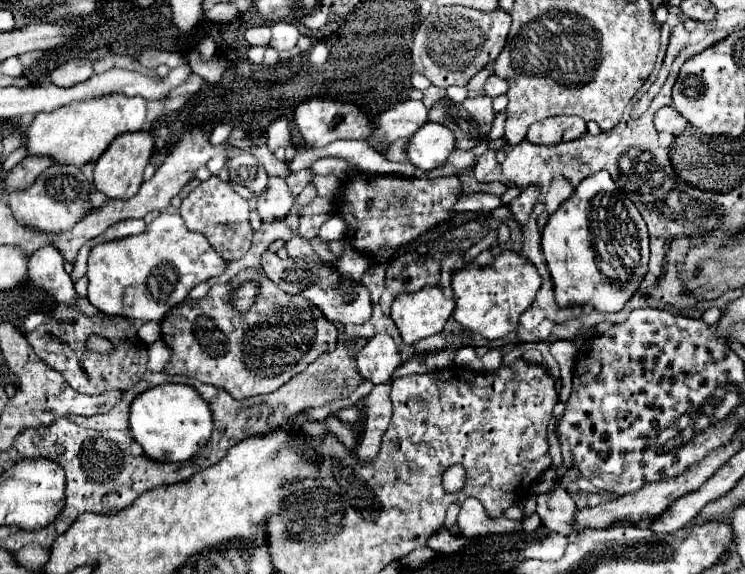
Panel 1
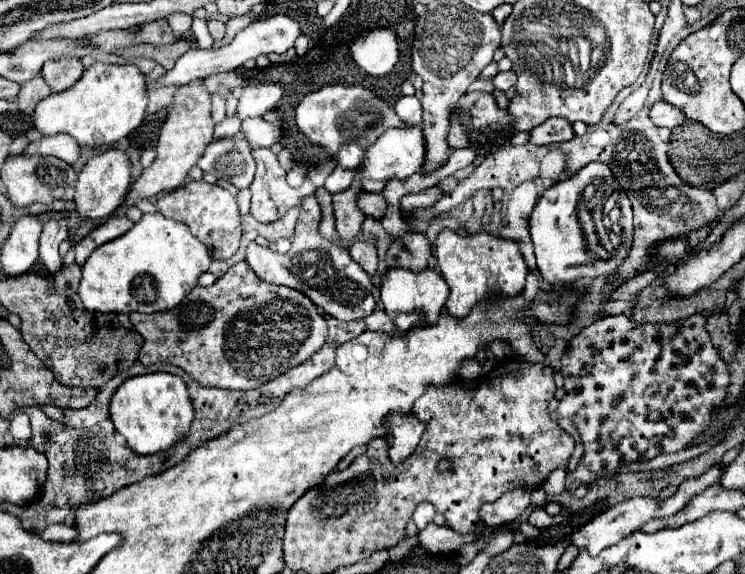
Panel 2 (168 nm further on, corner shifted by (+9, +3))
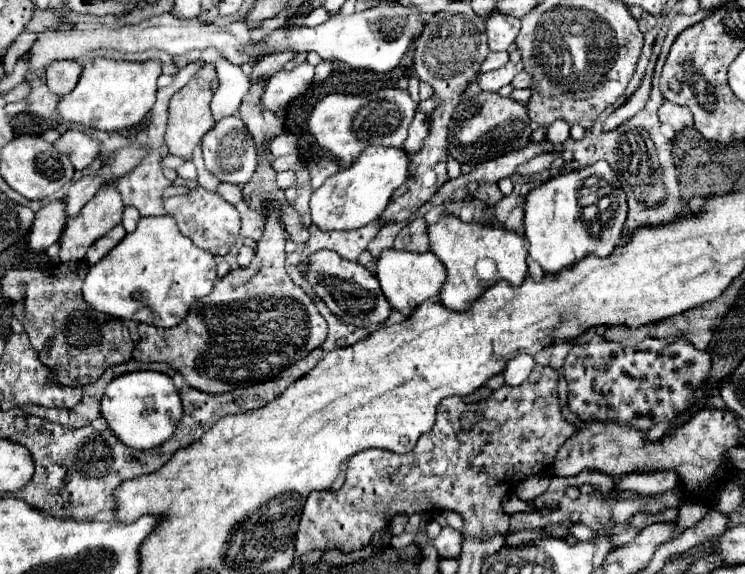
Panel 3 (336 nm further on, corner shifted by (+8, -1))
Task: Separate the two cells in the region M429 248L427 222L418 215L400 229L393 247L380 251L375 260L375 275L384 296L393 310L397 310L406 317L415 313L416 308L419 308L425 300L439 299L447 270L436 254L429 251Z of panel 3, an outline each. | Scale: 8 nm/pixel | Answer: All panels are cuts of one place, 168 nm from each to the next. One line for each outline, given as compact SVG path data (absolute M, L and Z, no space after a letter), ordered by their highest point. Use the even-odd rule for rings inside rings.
M413 217L400 229L393 243L395 250L408 250L409 252L429 251L430 244L427 232L427 222L423 217Z
M391 247L380 251L375 264L376 279L393 310L409 317L425 300L439 299L447 270L434 252L409 252Z

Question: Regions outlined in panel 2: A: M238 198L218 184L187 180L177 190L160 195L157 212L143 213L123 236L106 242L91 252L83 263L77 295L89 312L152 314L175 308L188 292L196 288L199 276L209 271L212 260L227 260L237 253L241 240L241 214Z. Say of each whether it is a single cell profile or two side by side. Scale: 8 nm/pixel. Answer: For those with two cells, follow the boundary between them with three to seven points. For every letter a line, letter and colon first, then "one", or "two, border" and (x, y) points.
A: two, border (157, 211), (160, 211), (167, 217), (182, 221), (206, 248), (208, 255), (212, 259)

